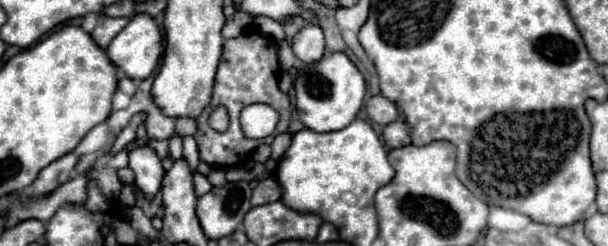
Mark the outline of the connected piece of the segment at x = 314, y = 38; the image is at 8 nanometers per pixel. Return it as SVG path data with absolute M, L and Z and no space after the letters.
M316 23L300 29L292 39L292 51L304 63L320 61L324 57L324 49L326 49L324 33Z

